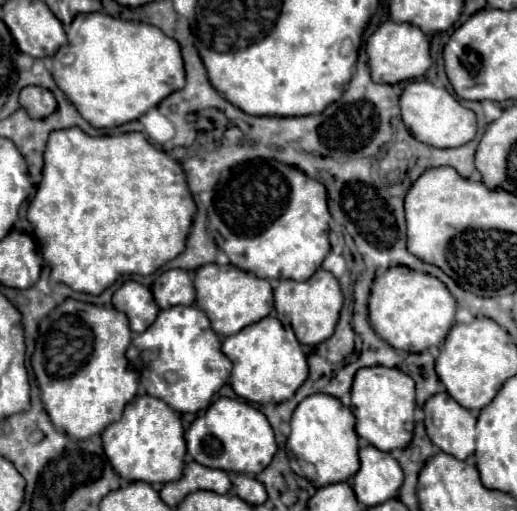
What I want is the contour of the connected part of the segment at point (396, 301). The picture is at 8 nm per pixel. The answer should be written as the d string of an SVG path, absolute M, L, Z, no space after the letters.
M390 267L384 275L374 279L370 293L370 325L394 349L408 353L422 353L440 345L454 323L456 299L446 285L428 275L408 267Z

